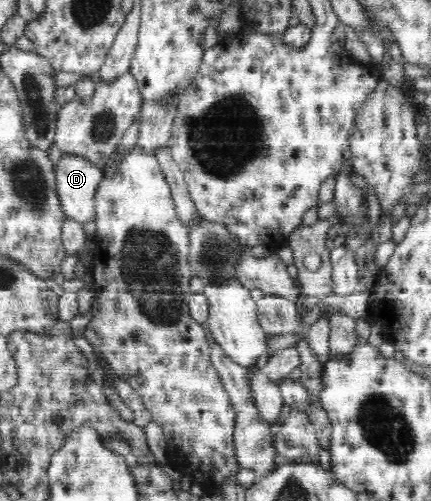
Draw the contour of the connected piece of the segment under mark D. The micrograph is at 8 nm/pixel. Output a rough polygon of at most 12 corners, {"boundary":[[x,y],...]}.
{"boundary":[[62,153],[54,171],[62,212],[94,221],[103,170]]}

